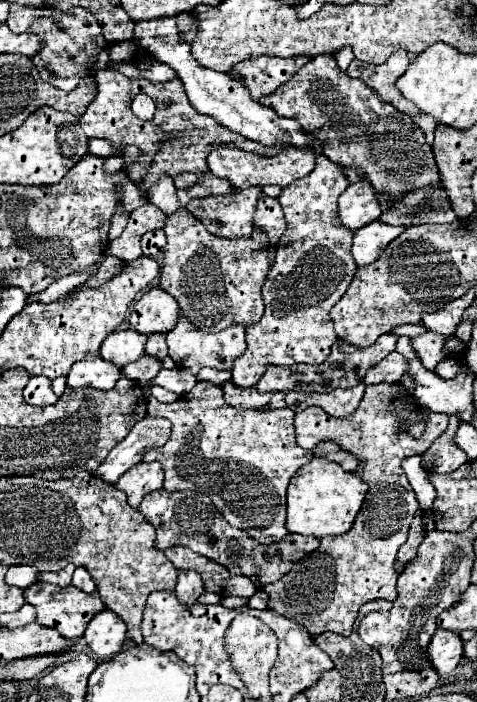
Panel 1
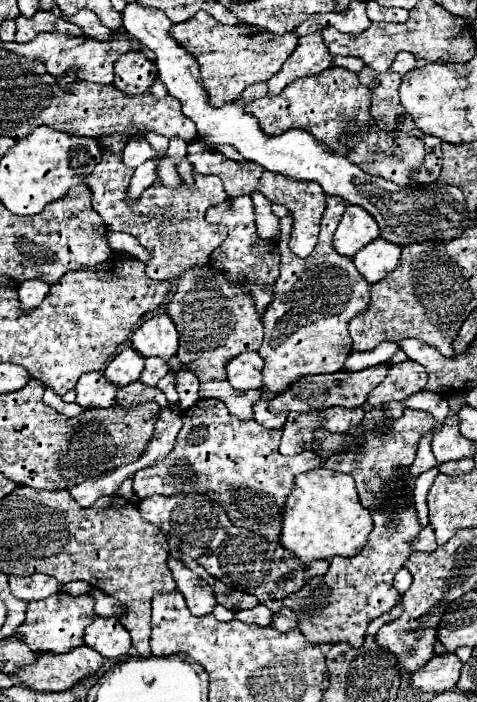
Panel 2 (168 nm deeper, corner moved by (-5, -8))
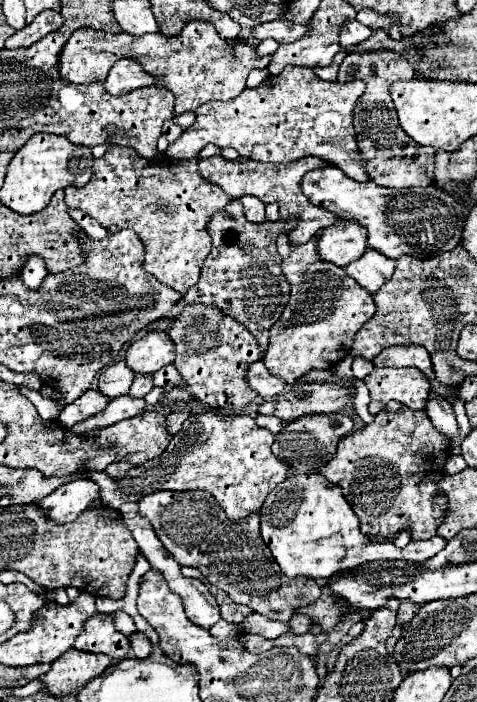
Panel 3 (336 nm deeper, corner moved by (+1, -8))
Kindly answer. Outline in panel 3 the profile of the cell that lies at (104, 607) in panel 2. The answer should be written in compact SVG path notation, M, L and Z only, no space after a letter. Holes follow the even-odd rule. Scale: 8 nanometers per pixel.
M115 612L113 618L115 618L115 628L117 628L121 634L125 634L127 638L131 638L131 636L137 632L137 628L135 628L135 624L133 624L133 618L131 618L129 614L125 614L125 612Z

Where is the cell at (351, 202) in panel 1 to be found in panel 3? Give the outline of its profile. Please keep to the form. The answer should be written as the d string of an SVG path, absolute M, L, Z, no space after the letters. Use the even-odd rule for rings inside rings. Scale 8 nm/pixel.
M341 220L325 228L317 240L317 254L321 260L345 268L367 250L365 228L357 228L351 220Z

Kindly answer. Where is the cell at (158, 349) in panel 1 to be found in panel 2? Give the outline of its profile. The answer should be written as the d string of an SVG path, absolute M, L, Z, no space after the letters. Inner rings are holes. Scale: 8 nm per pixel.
M151 356L145 360L145 370L141 374L141 382L143 384L149 384L149 386L155 386L159 382L159 378L163 378L167 372L169 372L169 364L157 356Z

